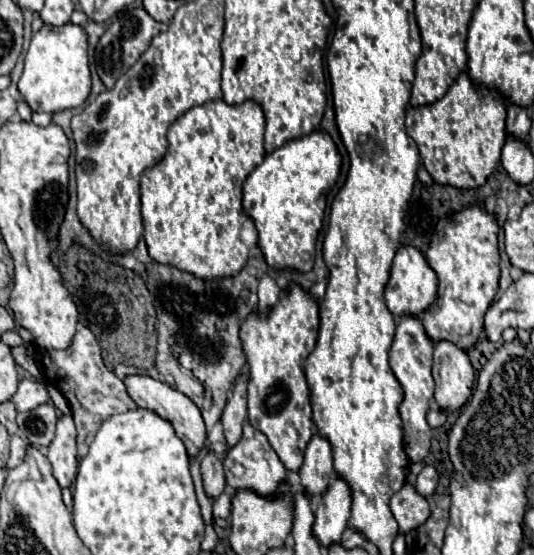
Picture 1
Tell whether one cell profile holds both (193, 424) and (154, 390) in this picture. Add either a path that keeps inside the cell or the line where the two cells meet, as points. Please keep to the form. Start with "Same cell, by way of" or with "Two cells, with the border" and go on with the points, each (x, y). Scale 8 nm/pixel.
Same cell, by way of (193, 423)

